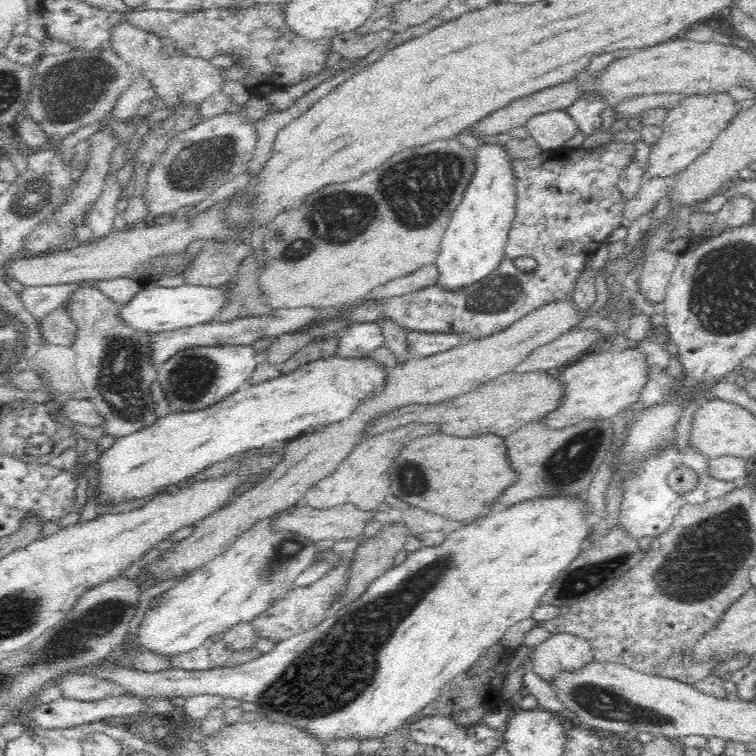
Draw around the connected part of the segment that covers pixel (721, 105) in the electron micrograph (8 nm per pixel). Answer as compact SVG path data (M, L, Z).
M728 93L684 97L679 106L669 110L664 120L660 140L652 146L648 162L642 166L644 179L680 174L712 148L714 140L732 124L732 118L736 118L736 114L742 109L743 105Z

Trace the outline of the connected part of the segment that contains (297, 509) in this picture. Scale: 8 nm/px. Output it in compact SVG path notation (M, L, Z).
M296 504L289 509L279 510L275 515L275 519L271 524L272 530L287 530L295 532L296 535L302 535L312 540L312 542L320 542L320 540L328 540L329 538L336 541L356 538L359 534L363 534L364 527L370 519L376 516L375 510L360 510L353 504L341 504L329 509L315 509L306 504Z

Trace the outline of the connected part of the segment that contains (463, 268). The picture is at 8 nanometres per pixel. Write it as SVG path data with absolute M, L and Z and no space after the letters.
M484 144L477 149L474 176L461 203L452 214L434 262L438 267L435 284L444 290L464 290L466 286L486 278L501 265L508 233L516 218L516 177L511 165L513 160L505 146Z

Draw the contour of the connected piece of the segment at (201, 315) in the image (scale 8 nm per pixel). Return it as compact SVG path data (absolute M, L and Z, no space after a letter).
M180 285L176 287L152 286L134 290L130 302L119 305L117 315L124 324L148 333L163 333L189 326L210 323L226 304L228 291L216 286Z

